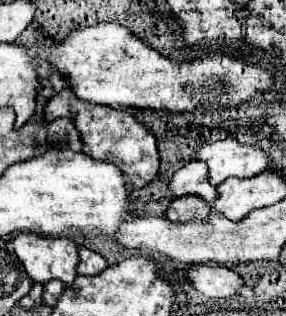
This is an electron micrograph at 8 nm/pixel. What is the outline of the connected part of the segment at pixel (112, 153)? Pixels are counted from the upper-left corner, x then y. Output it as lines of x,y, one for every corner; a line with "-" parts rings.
68,87
60,93
56,93
44,107
44,119
54,121
56,117
72,117
76,121
76,129
80,131
80,137
90,149
90,155
94,159
104,159
112,161
122,169
122,173
130,179
134,187
144,187
148,185
160,167
160,153
158,153
158,143
152,131
148,131
132,111
116,111
108,105
94,105
88,101
82,101
76,97
76,93

